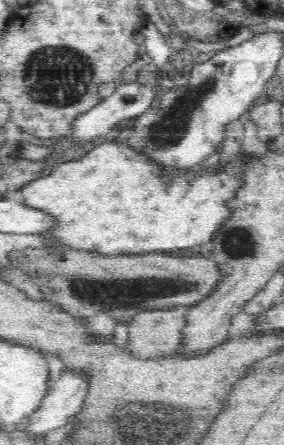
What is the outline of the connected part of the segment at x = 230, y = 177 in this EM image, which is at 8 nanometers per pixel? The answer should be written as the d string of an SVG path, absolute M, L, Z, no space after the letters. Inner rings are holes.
M122 137L109 142L100 140L77 160L62 162L48 176L40 175L23 185L19 189L22 193L21 203L56 218L56 227L47 230L47 235L53 237L53 247L85 249L101 255L144 255L154 251L164 253L172 249L199 247L203 243L210 243L216 230L230 215L231 207L226 207L225 203L234 197L236 188L240 187L239 177L247 170L248 159L246 154L238 154L226 169L210 171L206 177L198 177L194 181L188 179L186 173L164 179L160 177L158 165L150 163L145 155L128 147Z

